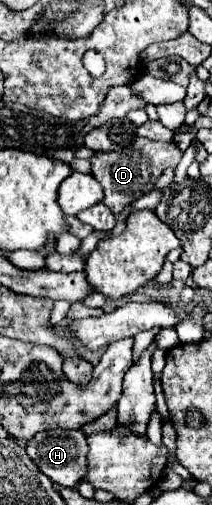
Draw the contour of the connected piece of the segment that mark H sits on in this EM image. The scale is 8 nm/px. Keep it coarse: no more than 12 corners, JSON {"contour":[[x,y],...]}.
{"contour":[[78,429],[36,433],[28,457],[50,481],[76,487],[88,443]]}

